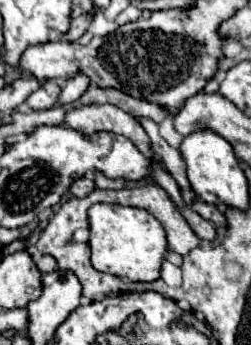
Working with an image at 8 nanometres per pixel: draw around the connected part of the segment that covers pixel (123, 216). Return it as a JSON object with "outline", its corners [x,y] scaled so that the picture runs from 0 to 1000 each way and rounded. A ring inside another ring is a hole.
{"outline":[[[382,588],[351,606],[367,774],[526,814],[614,814],[637,803],[637,768],[661,728],[645,652],[590,612],[454,588]]]}

